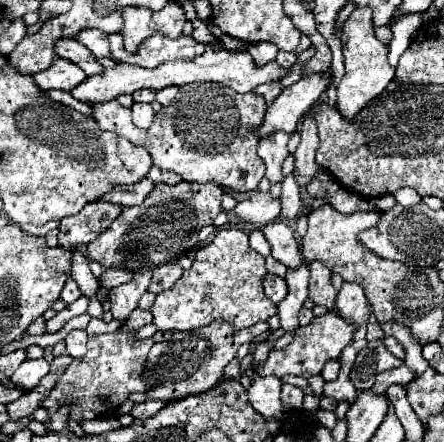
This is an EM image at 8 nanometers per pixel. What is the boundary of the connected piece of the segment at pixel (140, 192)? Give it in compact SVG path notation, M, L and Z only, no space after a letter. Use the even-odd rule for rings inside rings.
M144 178L142 182L136 182L132 186L116 186L110 194L104 194L100 200L114 202L116 206L134 206L134 204L142 204L152 188L154 182Z

